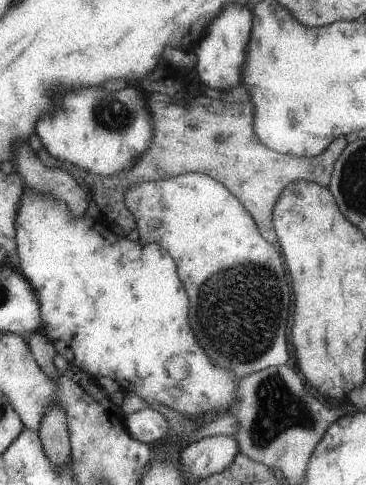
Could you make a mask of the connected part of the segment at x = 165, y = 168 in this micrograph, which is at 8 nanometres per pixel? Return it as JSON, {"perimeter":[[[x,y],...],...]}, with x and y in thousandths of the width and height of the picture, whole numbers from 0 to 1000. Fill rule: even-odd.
{"perimeter":[[[388,192],[404,216],[399,225],[410,229],[415,266],[415,295],[399,315],[383,320],[361,344],[306,365],[268,365],[246,353],[230,353],[230,377],[254,394],[260,419],[279,431],[276,449],[295,447],[328,464],[339,482],[369,468],[369,452],[339,423],[339,398],[350,386],[525,355],[568,361],[617,384],[694,449],[719,489],[749,501],[757,493],[743,464],[743,431],[776,386],[803,373],[842,373],[893,386],[902,344],[948,299],[940,280],[923,280],[918,291],[907,289],[907,299],[858,324],[762,318],[705,291],[697,266],[689,266],[694,221],[678,208],[612,212],[579,202],[563,204],[557,196],[508,208],[470,204],[440,192]],[[593,285],[607,285],[607,291],[596,293]]]}

